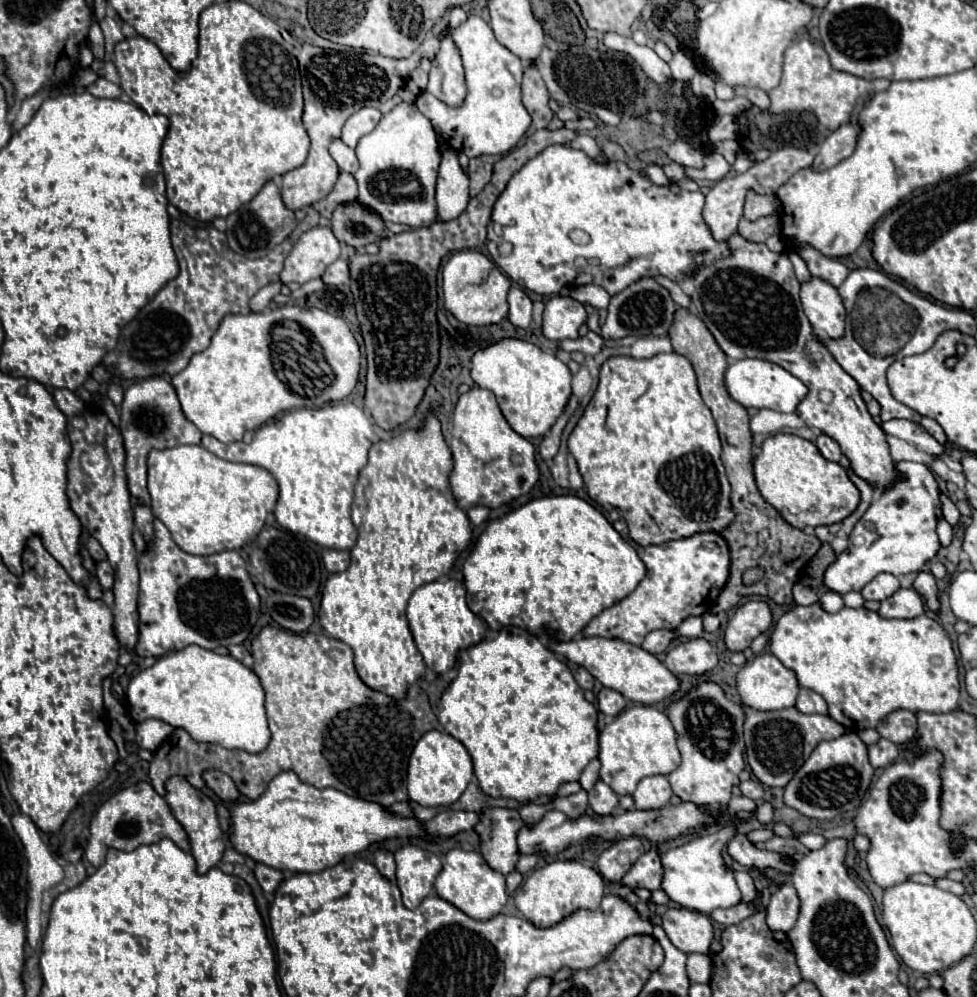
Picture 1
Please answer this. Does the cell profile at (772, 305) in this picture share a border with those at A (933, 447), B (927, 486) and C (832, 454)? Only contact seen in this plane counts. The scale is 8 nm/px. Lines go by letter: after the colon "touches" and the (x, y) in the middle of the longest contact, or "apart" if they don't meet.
A: touches (881, 427)
B: touches (895, 480)
C: touches (833, 439)

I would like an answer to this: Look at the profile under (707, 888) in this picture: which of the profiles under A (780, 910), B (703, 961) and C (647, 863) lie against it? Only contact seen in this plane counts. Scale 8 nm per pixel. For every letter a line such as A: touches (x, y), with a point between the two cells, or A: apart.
A: apart
B: apart
C: touches (663, 869)

